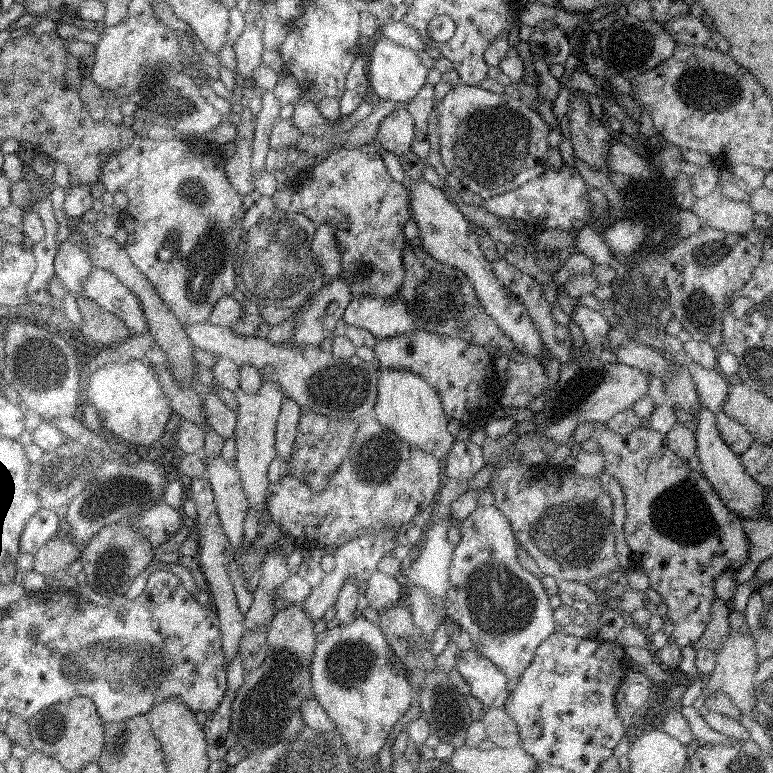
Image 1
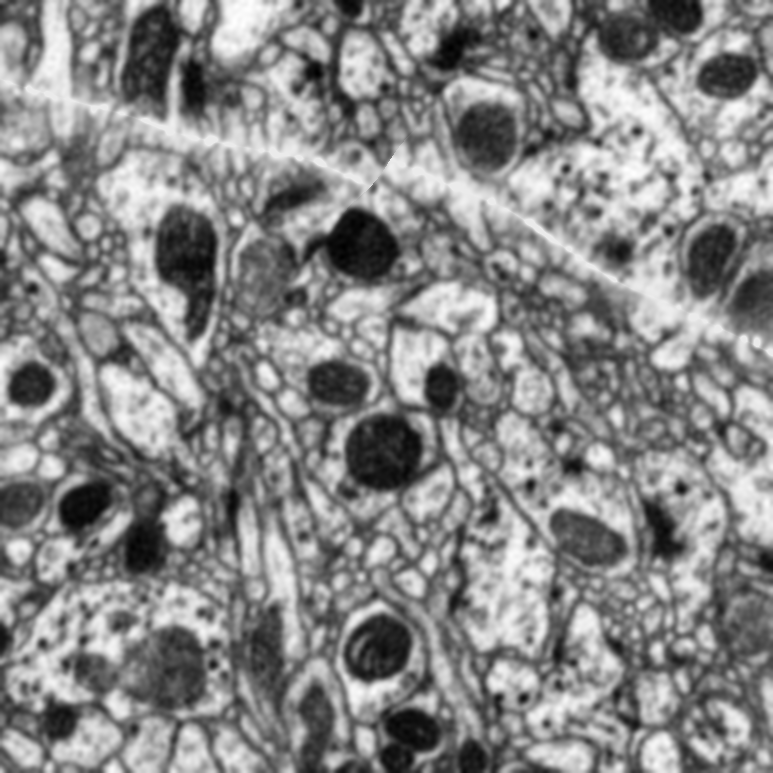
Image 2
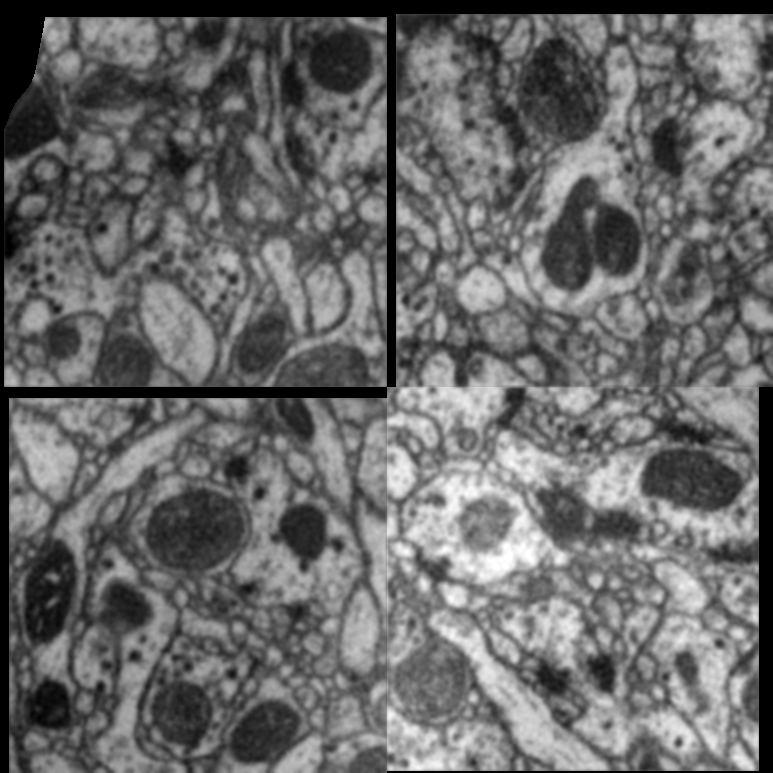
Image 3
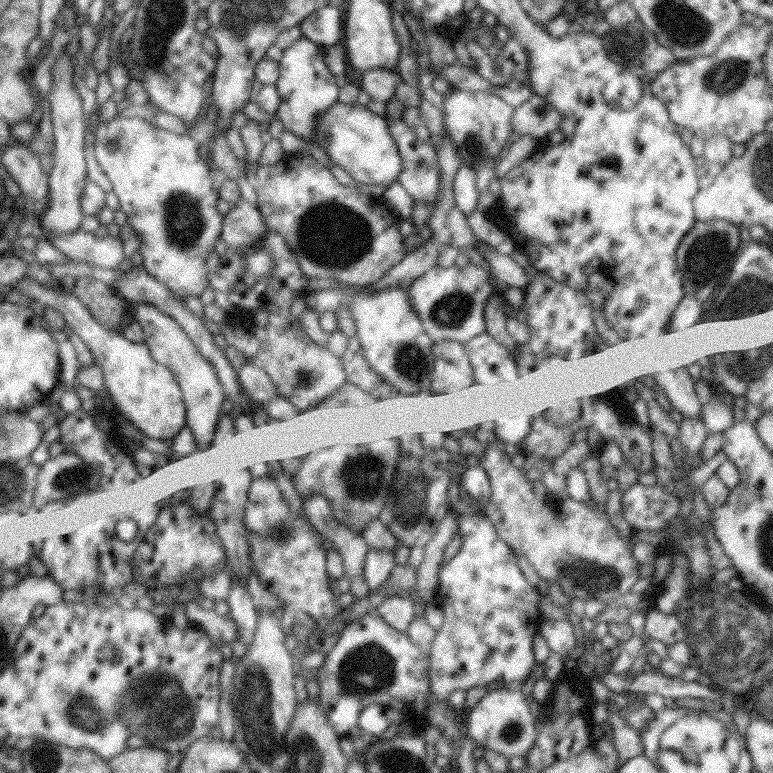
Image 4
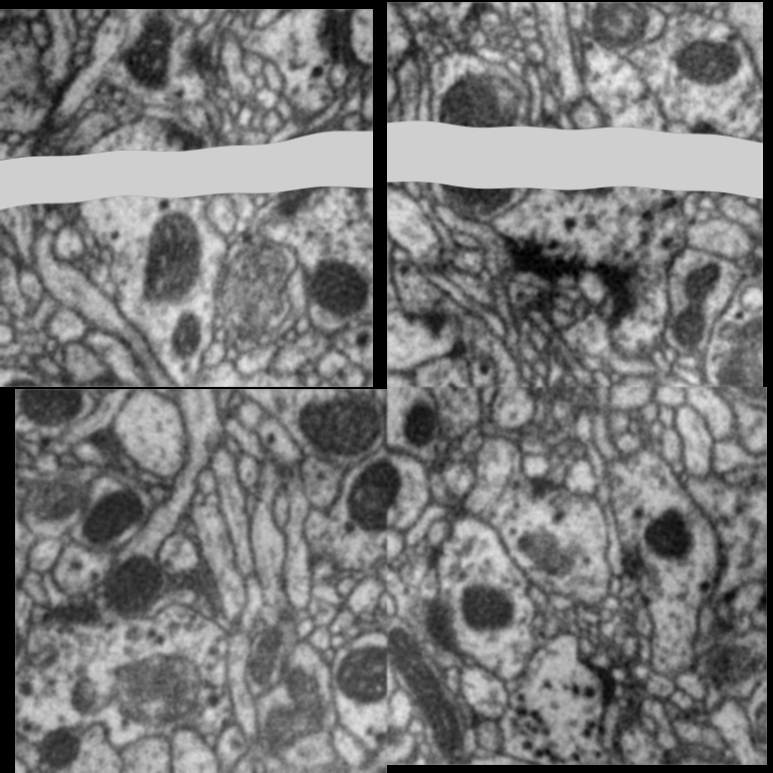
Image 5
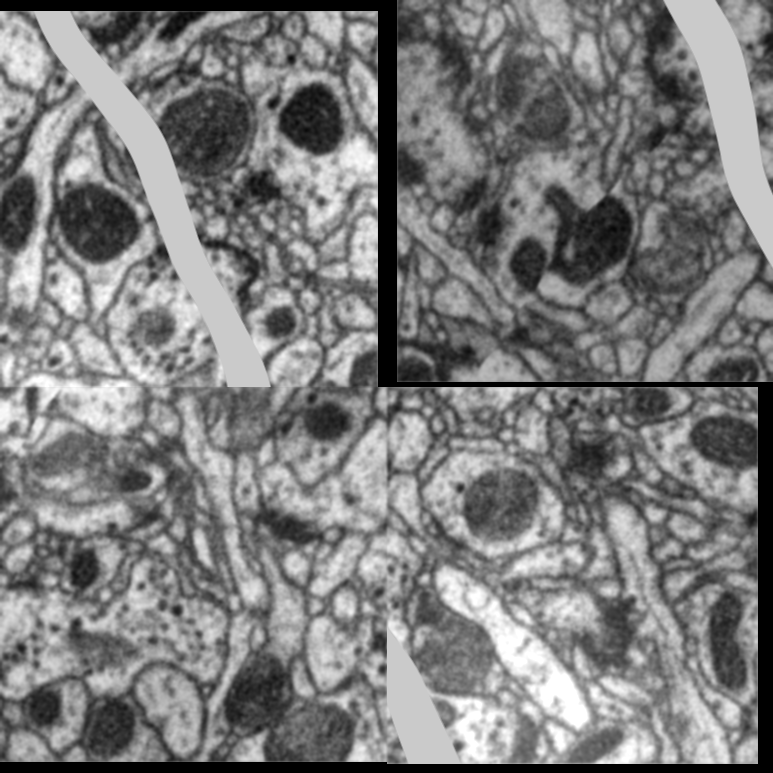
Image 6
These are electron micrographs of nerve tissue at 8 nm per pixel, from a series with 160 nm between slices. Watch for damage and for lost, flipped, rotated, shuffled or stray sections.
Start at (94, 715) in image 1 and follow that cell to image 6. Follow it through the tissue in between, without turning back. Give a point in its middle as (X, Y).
(60, 712)

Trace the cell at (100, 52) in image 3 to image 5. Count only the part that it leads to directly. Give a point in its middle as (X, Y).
(151, 430)

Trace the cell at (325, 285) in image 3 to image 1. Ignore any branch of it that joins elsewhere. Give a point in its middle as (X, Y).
(356, 678)

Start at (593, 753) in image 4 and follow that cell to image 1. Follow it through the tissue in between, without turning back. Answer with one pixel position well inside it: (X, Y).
(510, 769)

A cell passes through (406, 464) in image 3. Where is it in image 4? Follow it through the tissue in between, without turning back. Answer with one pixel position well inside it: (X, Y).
(372, 43)

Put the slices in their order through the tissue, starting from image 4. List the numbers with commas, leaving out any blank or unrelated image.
4, 2, 5, 1, 6, 3

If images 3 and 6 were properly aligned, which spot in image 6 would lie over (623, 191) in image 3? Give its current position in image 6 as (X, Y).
(594, 193)

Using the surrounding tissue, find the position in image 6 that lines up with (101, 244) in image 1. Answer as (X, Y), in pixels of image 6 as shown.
(462, 262)

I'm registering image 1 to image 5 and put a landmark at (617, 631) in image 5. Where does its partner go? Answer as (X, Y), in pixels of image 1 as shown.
(624, 609)

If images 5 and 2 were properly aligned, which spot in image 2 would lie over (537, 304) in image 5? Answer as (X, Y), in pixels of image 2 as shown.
(567, 271)

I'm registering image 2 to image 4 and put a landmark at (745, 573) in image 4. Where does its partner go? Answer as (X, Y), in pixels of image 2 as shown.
(758, 545)

